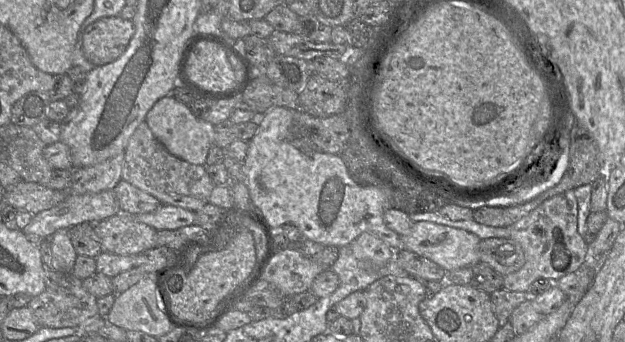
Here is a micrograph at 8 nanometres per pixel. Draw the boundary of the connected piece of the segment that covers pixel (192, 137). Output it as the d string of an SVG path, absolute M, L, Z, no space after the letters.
M167 95L159 99L146 115L145 121L155 138L167 151L191 164L205 165L209 148L214 144L215 126L196 117L190 107Z

